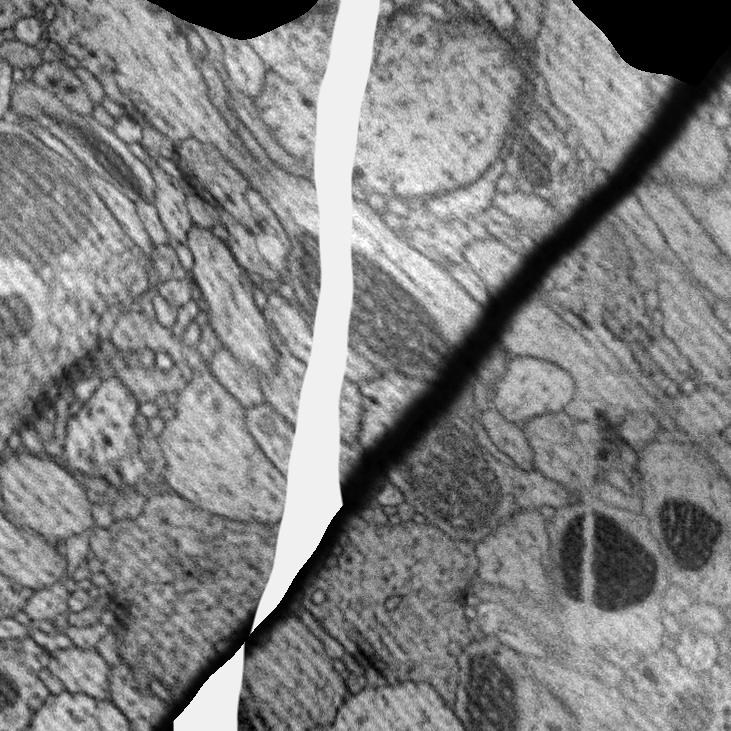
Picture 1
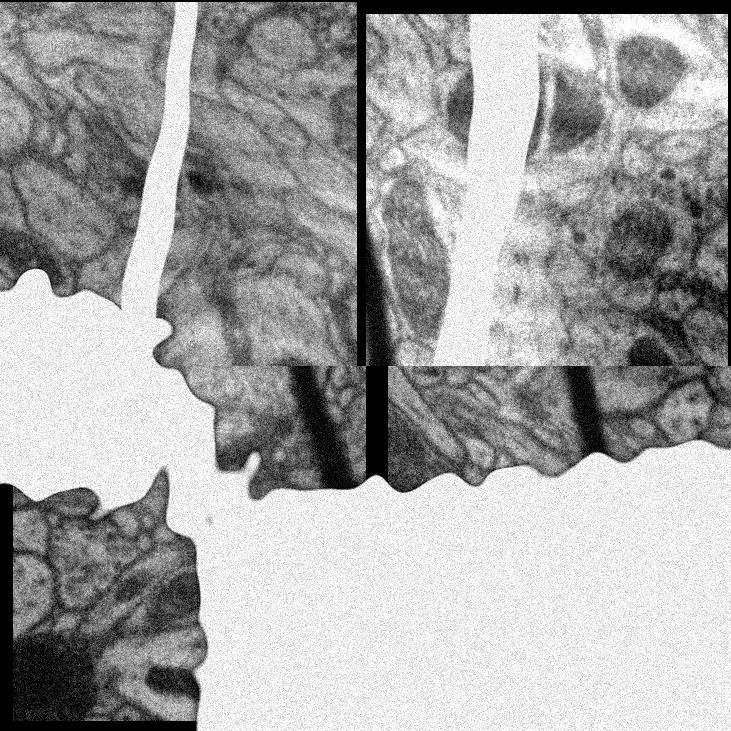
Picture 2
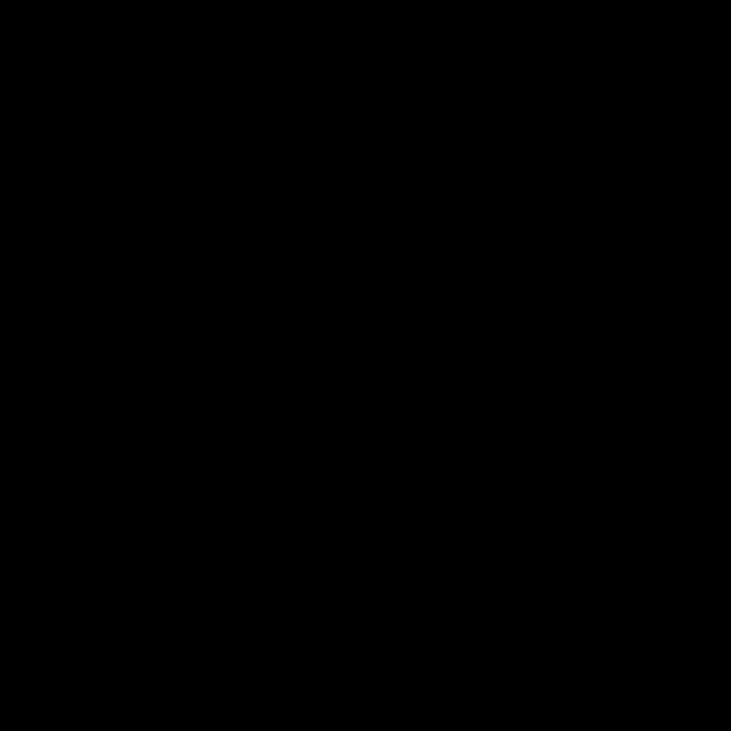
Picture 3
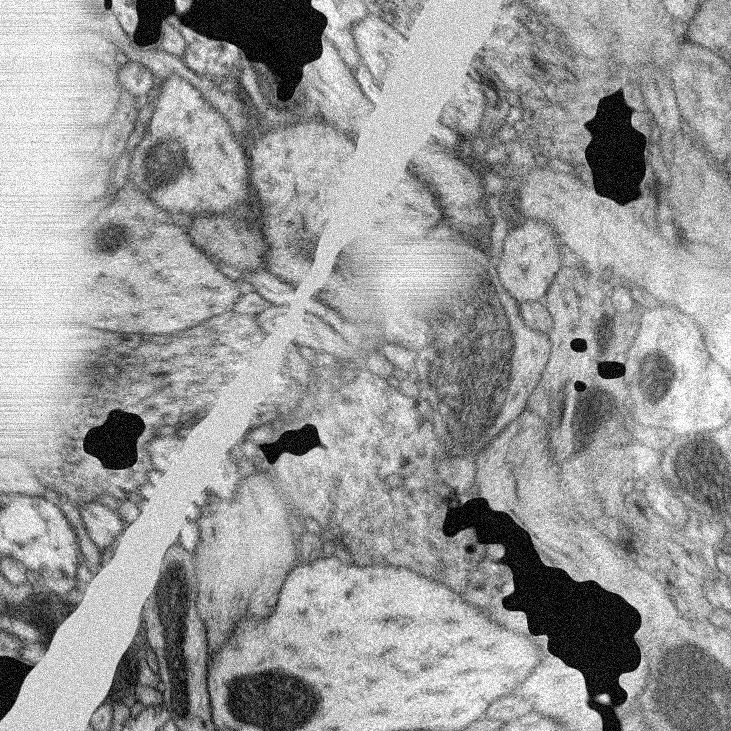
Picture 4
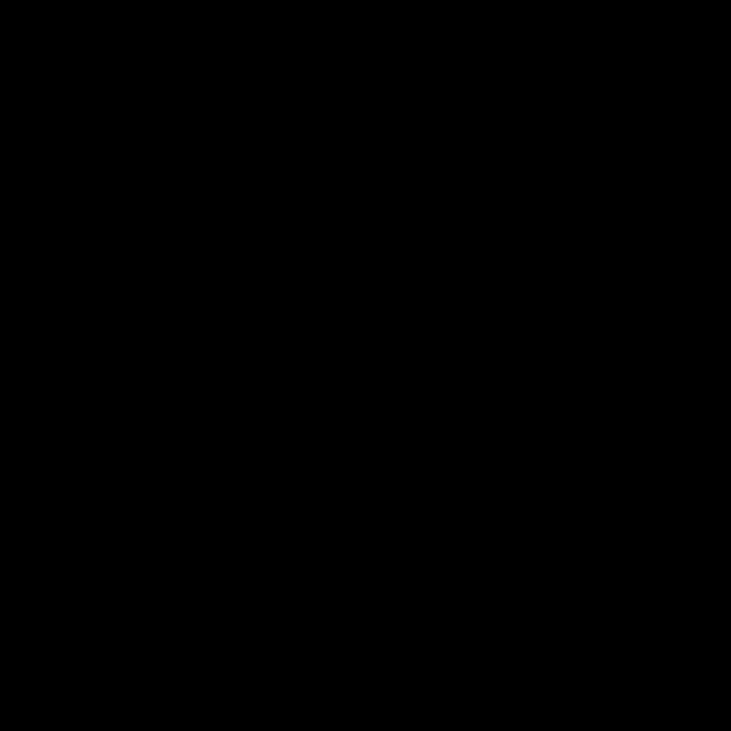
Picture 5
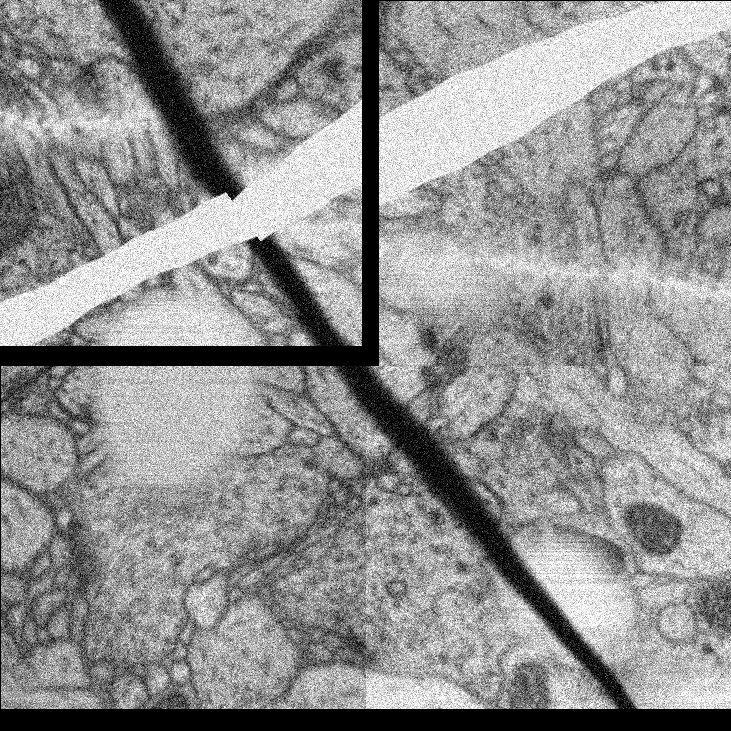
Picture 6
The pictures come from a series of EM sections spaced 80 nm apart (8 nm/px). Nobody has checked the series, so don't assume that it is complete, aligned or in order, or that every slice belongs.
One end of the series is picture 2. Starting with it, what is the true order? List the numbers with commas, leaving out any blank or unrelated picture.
2, 1, 6, 4

